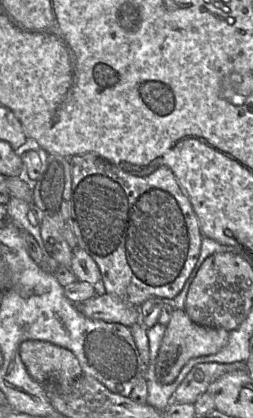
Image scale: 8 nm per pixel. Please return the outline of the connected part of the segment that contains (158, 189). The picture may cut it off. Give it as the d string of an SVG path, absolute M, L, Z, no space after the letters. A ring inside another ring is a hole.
M94 153L73 156L69 160L72 171L72 196L70 199L72 230L78 247L86 251L98 265L105 292L138 308L150 298L173 299L176 297L198 261L203 235L193 207L172 171L167 167L159 167L150 175L136 176Z

